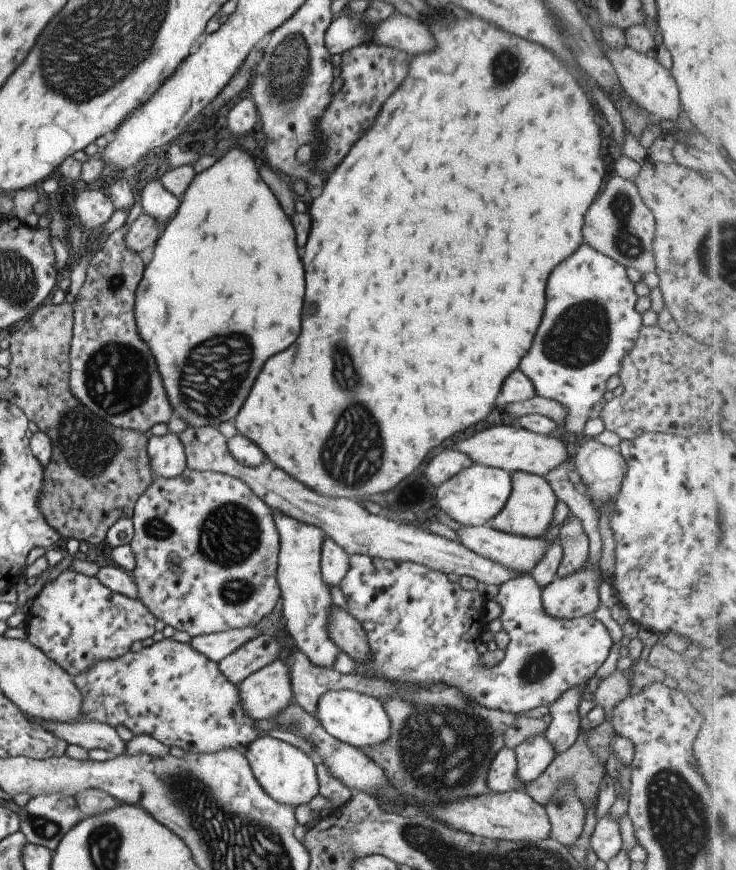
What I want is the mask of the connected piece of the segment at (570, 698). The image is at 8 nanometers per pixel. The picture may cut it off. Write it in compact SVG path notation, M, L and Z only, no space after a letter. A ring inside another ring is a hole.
M584 687L569 688L553 704L548 706L551 721L545 729L544 736L545 740L553 746L555 755L573 746L581 731L577 706L582 699Z

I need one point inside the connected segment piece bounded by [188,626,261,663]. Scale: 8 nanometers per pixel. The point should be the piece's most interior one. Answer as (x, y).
(216, 646)

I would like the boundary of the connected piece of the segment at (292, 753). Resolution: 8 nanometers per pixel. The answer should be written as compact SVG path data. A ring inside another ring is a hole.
M257 737L247 746L244 755L253 778L275 802L296 807L299 804L307 804L318 794L315 761L295 746L273 737Z

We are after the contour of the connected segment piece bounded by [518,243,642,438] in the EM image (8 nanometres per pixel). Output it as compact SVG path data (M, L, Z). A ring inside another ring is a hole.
M581 243L567 260L557 264L557 268L549 274L543 318L532 338L531 348L519 361L518 369L533 384L535 395L555 400L565 408L565 420L559 428L564 434L574 432L581 438L585 422L604 402L605 382L610 376L618 374L623 354L627 356L633 348L642 327L640 314L635 310L637 299L633 284L625 275L625 268L585 243Z

